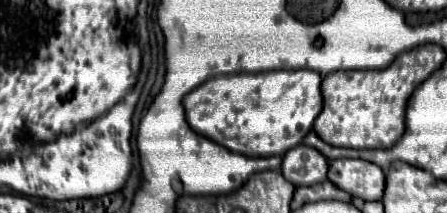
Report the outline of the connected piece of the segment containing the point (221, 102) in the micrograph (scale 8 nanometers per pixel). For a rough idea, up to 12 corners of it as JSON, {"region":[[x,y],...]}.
{"region":[[314,70],[218,76],[184,98],[192,130],[246,156],[302,144]]}

